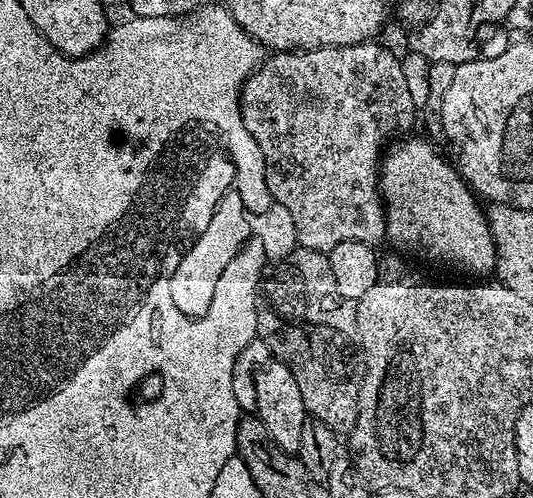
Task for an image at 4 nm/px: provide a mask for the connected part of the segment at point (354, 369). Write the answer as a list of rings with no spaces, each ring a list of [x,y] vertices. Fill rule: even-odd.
[[[298,248],[294,252],[290,252],[290,256],[286,256],[281,262],[271,263],[270,269],[260,279],[258,305],[255,312],[257,335],[265,342],[266,347],[269,348],[271,357],[285,362],[290,368],[290,372],[294,372],[294,380],[298,380],[298,389],[302,391],[302,404],[306,404],[309,415],[311,415],[315,421],[326,424],[326,428],[330,428],[338,436],[351,435],[354,424],[358,420],[360,386],[364,382],[364,359],[358,345],[360,333],[356,327],[356,302],[351,298],[342,296],[342,292],[338,292],[338,284],[334,284],[334,272],[330,272],[330,260],[328,259],[327,253],[323,250],[305,250]]]

